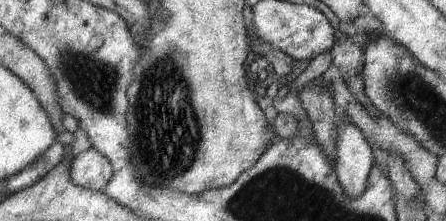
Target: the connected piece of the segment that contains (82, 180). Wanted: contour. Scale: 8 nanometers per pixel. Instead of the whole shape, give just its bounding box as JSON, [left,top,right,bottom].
[70,149,114,191]

